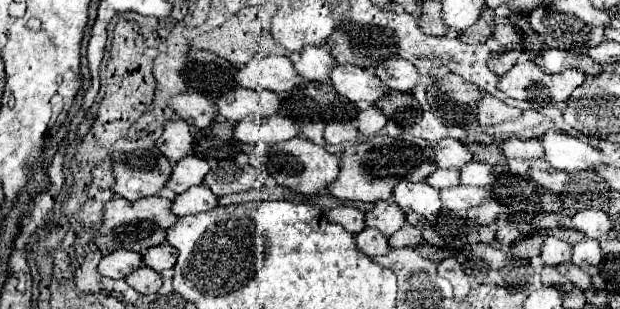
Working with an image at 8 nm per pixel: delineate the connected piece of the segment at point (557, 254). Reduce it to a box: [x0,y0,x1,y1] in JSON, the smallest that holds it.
[540,237,572,267]

